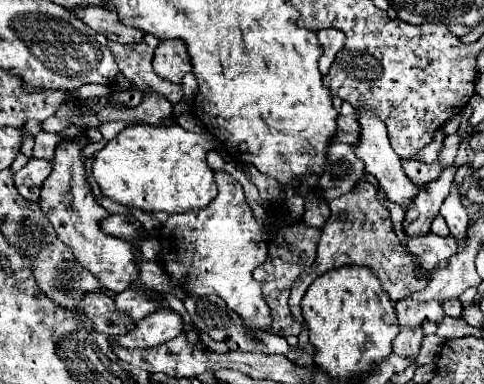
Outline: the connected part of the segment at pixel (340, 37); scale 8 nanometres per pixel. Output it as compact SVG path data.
M322 29L322 31L318 31L318 41L324 47L324 53L320 57L320 73L326 75L330 71L328 61L334 61L336 53L344 47L346 35L342 31L338 31L338 29Z

